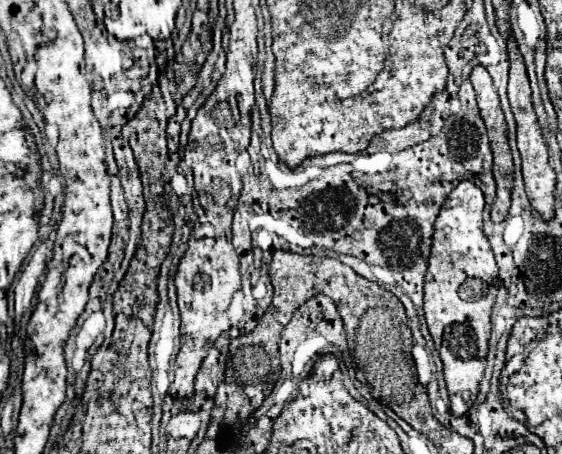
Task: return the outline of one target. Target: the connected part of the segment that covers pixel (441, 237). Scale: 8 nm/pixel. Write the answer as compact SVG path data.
M462 181L448 195L434 223L432 251L424 275L424 317L444 363L454 417L464 415L476 401L478 383L486 367L490 311L500 285L492 247L482 233L482 209L484 195L470 181Z

